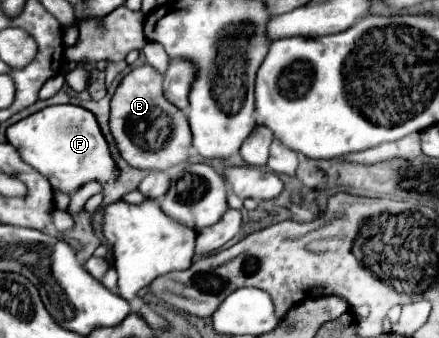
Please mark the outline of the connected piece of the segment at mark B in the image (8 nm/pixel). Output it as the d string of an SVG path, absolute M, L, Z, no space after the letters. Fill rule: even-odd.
M150 65L136 67L118 85L110 103L110 131L124 161L140 169L158 169L180 165L192 149L192 131L186 115L172 107L162 95L162 75Z

